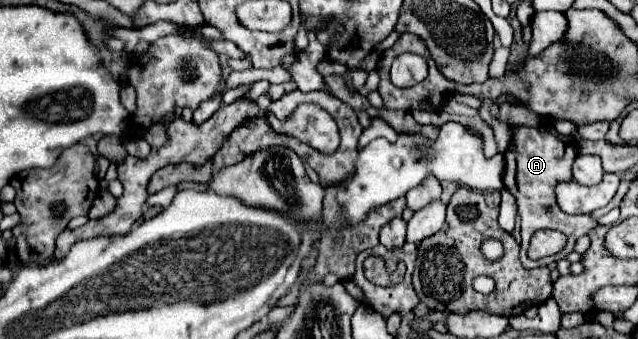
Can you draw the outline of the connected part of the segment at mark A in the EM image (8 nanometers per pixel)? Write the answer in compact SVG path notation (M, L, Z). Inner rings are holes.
M519 127L513 133L513 143L511 147L515 149L515 167L507 169L507 175L503 175L505 189L513 193L519 205L519 217L521 217L521 263L527 269L546 267L553 261L549 257L549 262L535 262L527 257L527 245L529 239L535 231L539 229L555 229L567 235L567 245L561 253L557 254L557 261L566 258L571 251L575 241L581 235L587 235L593 227L597 227L597 221L591 219L589 215L565 215L555 201L555 185L557 183L569 182L572 180L572 165L575 155L577 155L577 143L573 137L563 137L561 139L543 127Z

